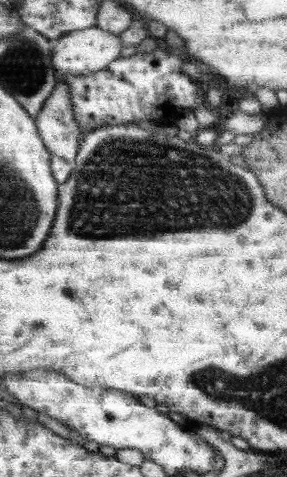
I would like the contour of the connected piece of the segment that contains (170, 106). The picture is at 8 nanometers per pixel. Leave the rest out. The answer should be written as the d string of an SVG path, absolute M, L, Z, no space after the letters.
M160 46L152 53L122 57L108 70L65 79L72 88L74 109L83 129L90 133L136 119L158 125L174 125L188 109L198 111L200 87L192 76L184 74L186 62L188 59L184 61L176 55L168 55L168 51Z

